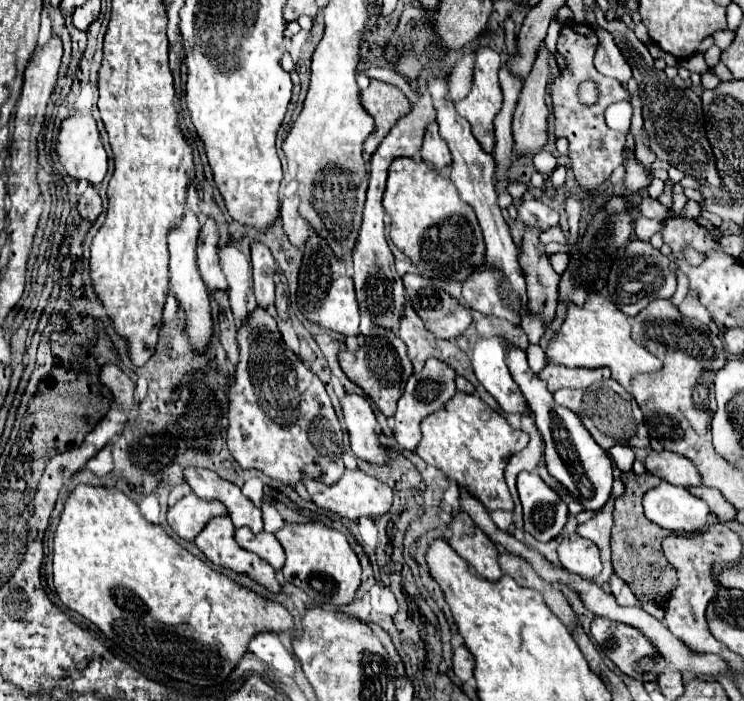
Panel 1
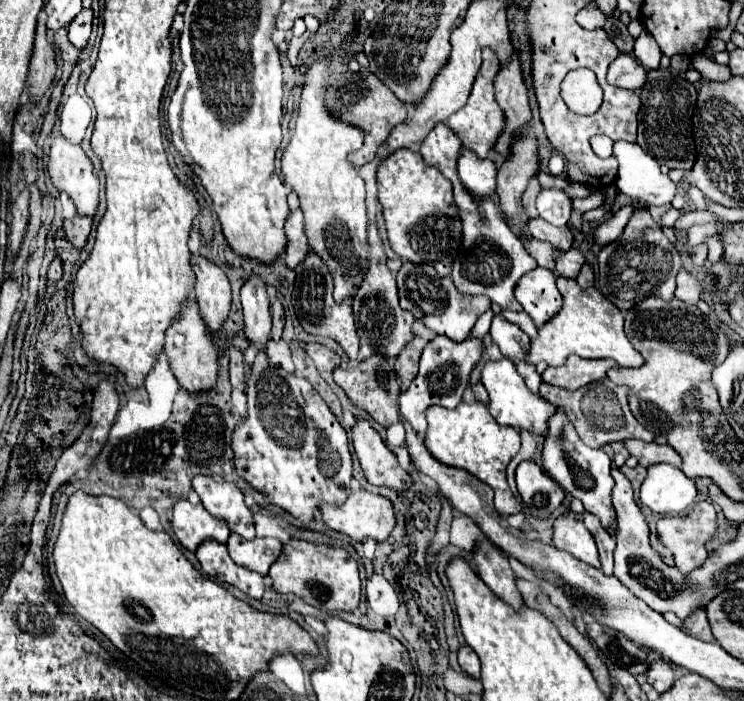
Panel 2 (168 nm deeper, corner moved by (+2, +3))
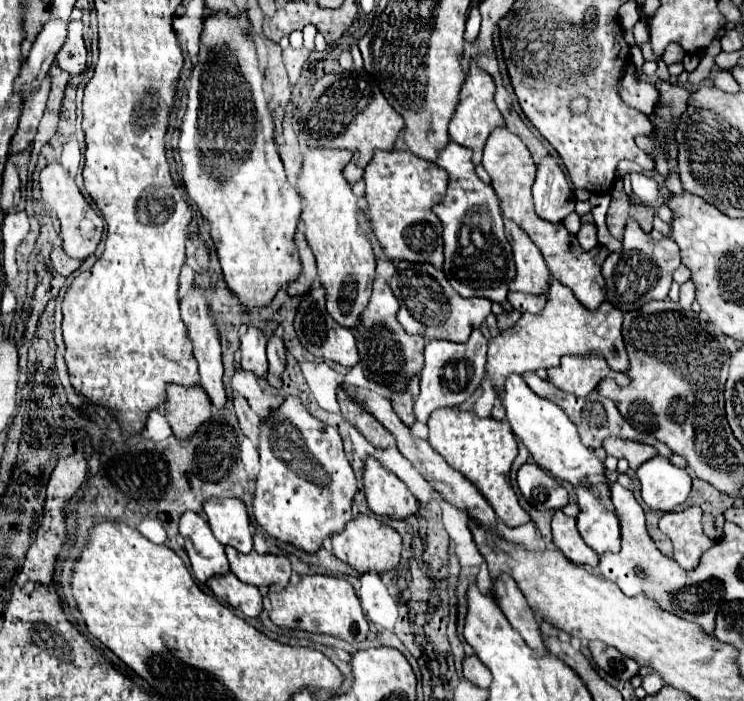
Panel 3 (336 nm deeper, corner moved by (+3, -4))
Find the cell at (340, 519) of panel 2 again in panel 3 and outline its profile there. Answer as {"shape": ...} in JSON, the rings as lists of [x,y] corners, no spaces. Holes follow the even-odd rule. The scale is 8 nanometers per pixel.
{"shape":[[[358,515],[356,519],[352,519],[340,535],[332,537],[332,545],[334,545],[334,555],[346,565],[350,565],[354,571],[358,571],[360,575],[368,571],[374,571],[378,575],[388,573],[400,565],[400,553],[402,553],[400,535],[372,515]]]}

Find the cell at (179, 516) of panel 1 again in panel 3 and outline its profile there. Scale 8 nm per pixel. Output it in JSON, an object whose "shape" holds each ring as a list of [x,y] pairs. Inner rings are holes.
{"shape":[[[188,511],[180,517],[180,535],[184,537],[184,549],[190,557],[192,571],[200,583],[210,577],[226,575],[230,571],[224,547],[216,543],[204,515]]]}

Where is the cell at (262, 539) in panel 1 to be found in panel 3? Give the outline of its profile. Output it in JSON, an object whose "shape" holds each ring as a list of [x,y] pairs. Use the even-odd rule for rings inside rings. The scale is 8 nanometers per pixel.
{"shape":[[[226,547],[226,555],[230,561],[230,571],[244,583],[256,587],[286,587],[290,583],[292,567],[286,557],[276,555],[258,555],[256,551],[248,555],[240,555],[236,549]]]}

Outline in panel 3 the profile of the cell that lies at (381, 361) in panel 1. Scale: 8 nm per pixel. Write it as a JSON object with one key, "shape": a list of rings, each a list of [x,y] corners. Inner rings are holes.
{"shape":[[[338,391],[338,403],[344,419],[348,419],[374,447],[388,449],[396,445],[396,439],[392,439],[392,435],[388,435],[388,431],[384,431],[384,427],[380,427],[380,423],[372,419],[372,415],[368,415],[366,411],[360,411],[356,403],[348,403],[348,399],[344,399],[344,391]]]}

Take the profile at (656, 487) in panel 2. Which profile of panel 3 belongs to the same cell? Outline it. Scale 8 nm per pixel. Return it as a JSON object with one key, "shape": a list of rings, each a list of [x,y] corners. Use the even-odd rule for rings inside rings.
{"shape":[[[660,455],[644,461],[636,469],[636,477],[642,483],[644,503],[654,511],[678,509],[688,499],[692,489],[690,473]]]}

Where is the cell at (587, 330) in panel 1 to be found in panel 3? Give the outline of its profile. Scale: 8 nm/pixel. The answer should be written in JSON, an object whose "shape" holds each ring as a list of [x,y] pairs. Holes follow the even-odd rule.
{"shape":[[[552,281],[548,289],[546,307],[540,313],[536,315],[522,313],[520,321],[514,327],[498,331],[498,335],[488,339],[486,375],[490,377],[496,393],[502,395],[504,381],[510,373],[526,373],[536,371],[540,367],[550,369],[556,367],[566,353],[586,355],[594,351],[604,355],[610,369],[626,371],[628,357],[620,327],[622,327],[622,311],[618,307],[604,301],[596,311],[588,311],[578,303],[578,299],[568,291],[568,287]]]}

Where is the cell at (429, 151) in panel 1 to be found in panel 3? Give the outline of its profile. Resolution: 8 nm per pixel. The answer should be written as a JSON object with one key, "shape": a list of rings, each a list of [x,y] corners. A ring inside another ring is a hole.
{"shape":[[[448,143],[436,161],[450,175],[446,197],[432,207],[444,227],[444,275],[462,297],[486,297],[490,301],[504,303],[508,283],[516,275],[512,249],[504,235],[496,193],[490,185],[478,179],[470,159],[472,151],[460,147],[458,143]]]}

